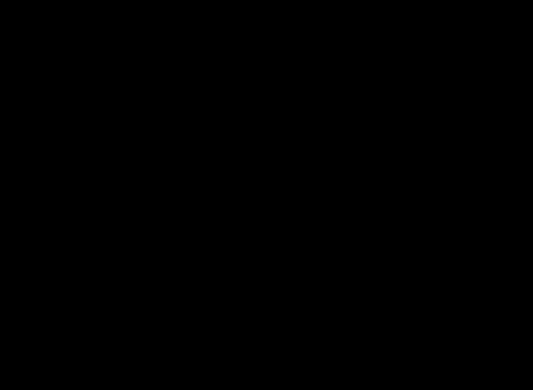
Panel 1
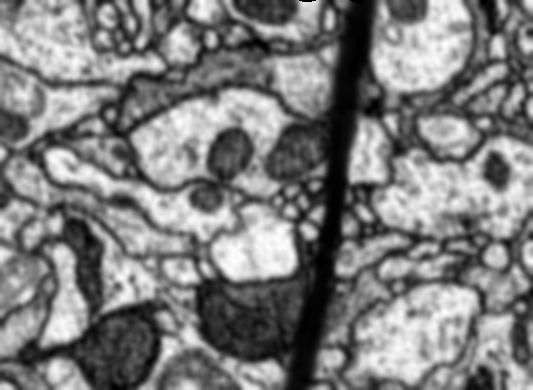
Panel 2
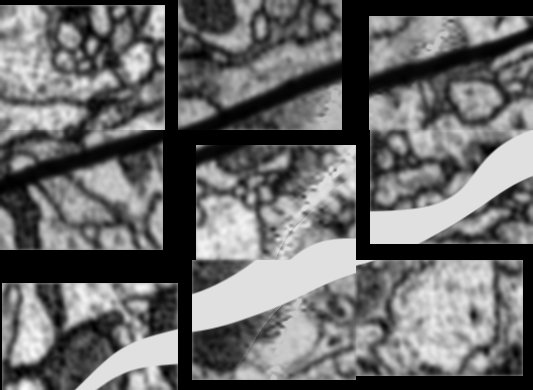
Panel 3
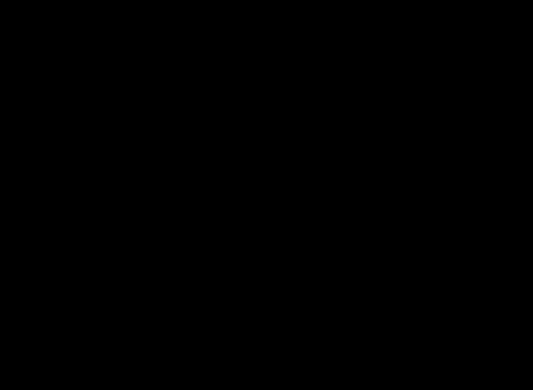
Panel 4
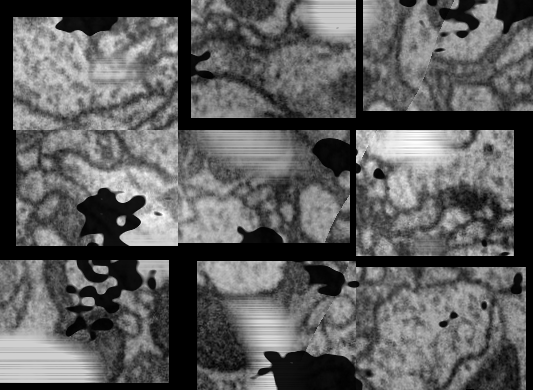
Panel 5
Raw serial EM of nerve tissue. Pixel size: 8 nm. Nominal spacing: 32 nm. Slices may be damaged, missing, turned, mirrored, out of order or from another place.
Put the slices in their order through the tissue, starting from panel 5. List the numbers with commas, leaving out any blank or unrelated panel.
5, 3, 2

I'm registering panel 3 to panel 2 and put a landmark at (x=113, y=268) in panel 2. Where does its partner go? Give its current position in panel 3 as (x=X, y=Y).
(x=50, y=238)

